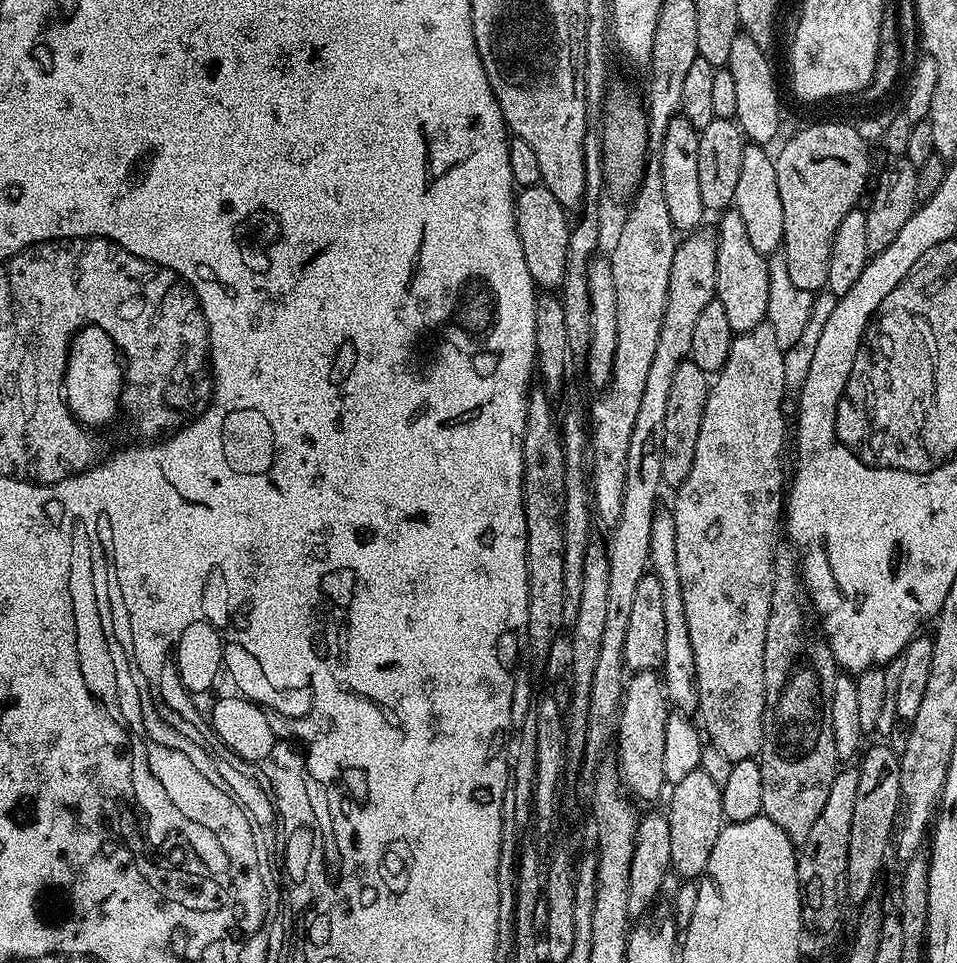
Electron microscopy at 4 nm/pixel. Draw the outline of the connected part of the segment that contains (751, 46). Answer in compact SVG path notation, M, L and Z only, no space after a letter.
M741 34L734 38L726 65L730 78L734 78L734 102L738 105L734 119L740 125L745 137L751 143L761 146L771 145L771 140L780 132L780 92L776 89L776 76L772 73L772 64L768 61L768 55L765 49L758 46L758 42L754 42L754 38Z

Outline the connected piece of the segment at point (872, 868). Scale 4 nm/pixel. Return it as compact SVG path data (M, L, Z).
M887 743L876 744L868 753L863 753L858 764L860 777L858 778L858 798L854 798L854 822L850 826L850 842L848 843L848 865L846 866L846 890L848 900L859 906L873 895L876 878L880 874L880 866L884 862L884 855L890 852L890 841L894 836L894 829L898 824L898 813L902 808L900 794L900 756Z

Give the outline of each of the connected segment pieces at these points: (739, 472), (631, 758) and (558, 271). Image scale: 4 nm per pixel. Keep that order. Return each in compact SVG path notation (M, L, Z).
M768 323L754 326L754 330L739 333L733 339L730 346L730 354L726 358L726 362L722 365L719 372L715 373L714 379L711 381L708 389L708 397L706 398L706 410L702 418L702 430L698 430L698 446L694 450L694 466L690 466L690 474L686 478L686 482L682 482L679 488L675 489L676 504L671 505L672 517L676 526L676 541L678 542L678 578L682 582L682 602L686 610L686 624L690 626L690 646L694 646L694 670L696 671L696 693L700 699L700 707L698 709L699 723L702 725L703 731L706 733L707 739L712 739L712 744L724 756L729 756L729 761L751 760L759 753L762 742L764 741L764 647L766 646L766 622L770 622L770 606L772 605L772 564L776 560L778 545L776 545L776 527L781 527L782 513L786 508L786 472L784 476L784 464L780 461L780 455L784 452L784 396L786 397L786 389L784 387L784 352L778 346L778 341L774 339L774 330Z
M648 670L633 671L627 677L624 685L624 698L620 701L618 771L623 787L637 801L656 800L660 796L660 791L666 788L666 781L663 776L663 755L665 753L666 724L669 713L670 701L666 695L663 679Z
M541 183L516 192L516 229L522 242L522 254L526 258L526 270L530 270L530 278L536 283L537 289L559 289L566 278L572 233L568 216L558 198L554 198L554 194L550 194L550 190Z

